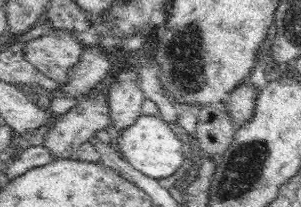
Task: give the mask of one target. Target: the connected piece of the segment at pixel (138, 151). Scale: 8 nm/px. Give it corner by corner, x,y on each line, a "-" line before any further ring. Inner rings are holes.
142,115
132,124
126,127
128,132
118,140
120,148
128,160
136,170
155,179
170,178
174,176
186,158
184,151
184,134
175,126
167,123
160,116

